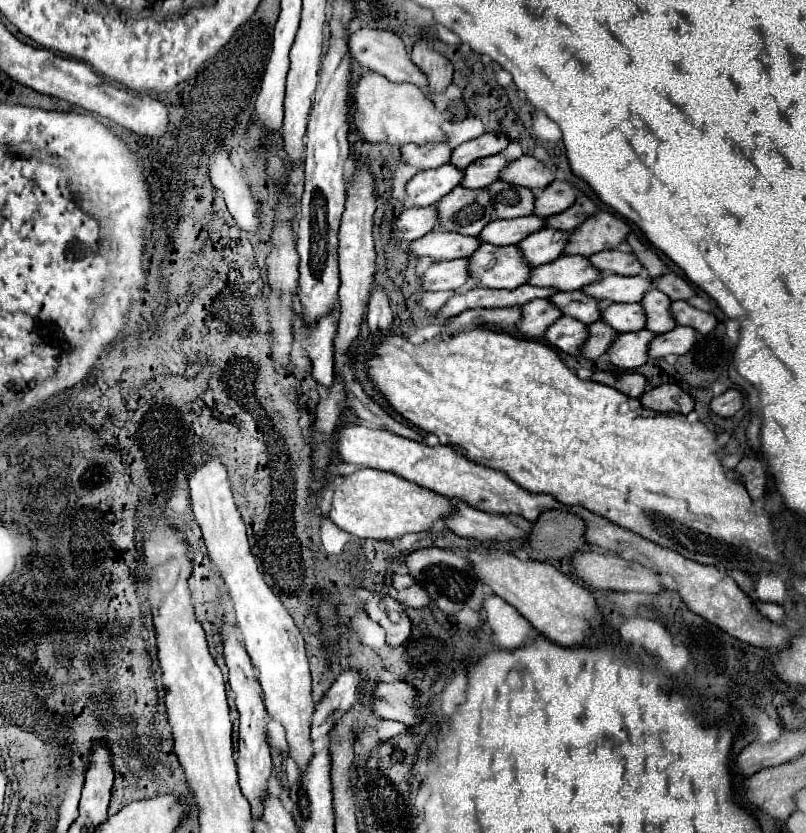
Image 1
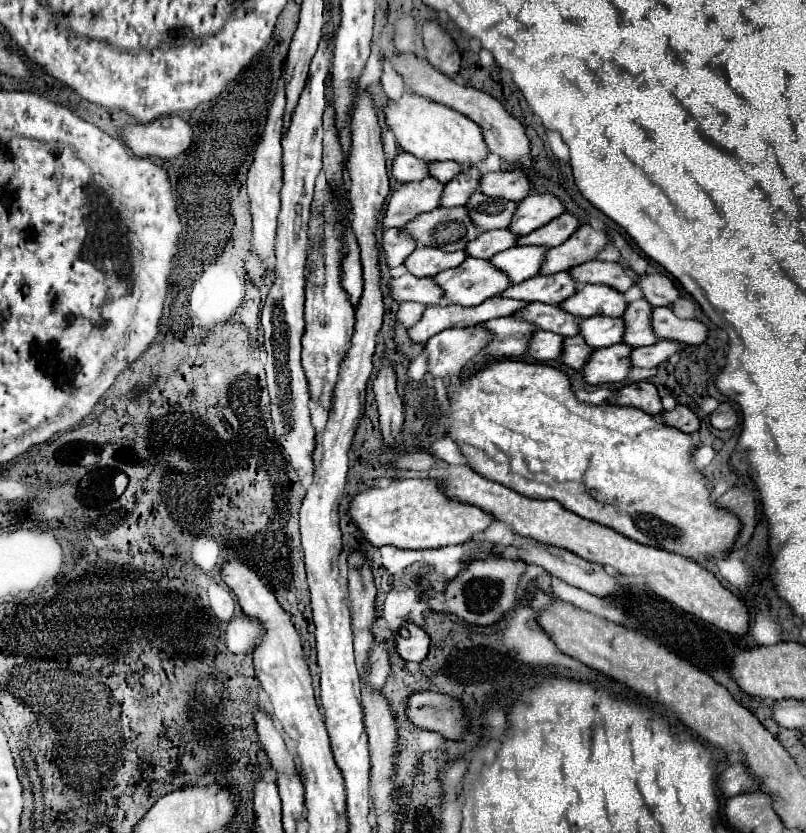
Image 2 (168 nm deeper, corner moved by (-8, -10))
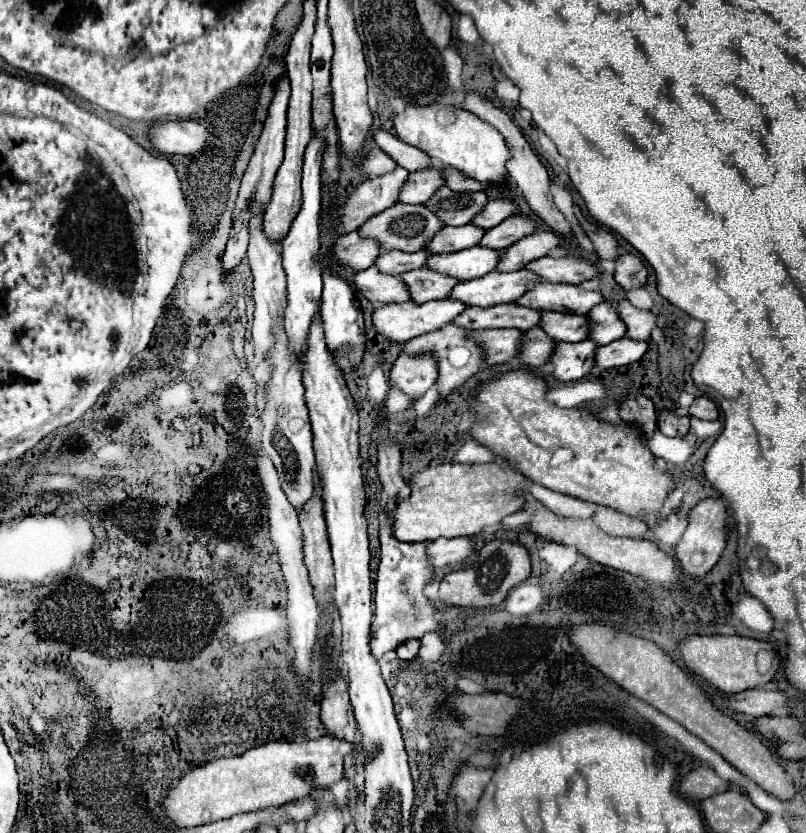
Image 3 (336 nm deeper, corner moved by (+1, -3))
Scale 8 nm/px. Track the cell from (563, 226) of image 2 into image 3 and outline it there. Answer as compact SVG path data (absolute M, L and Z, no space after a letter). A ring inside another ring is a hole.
M509 217L501 221L501 225L495 225L493 229L485 231L485 237L481 239L481 247L489 249L507 249L515 241L519 241L525 235L531 235L535 231L535 223L527 217Z

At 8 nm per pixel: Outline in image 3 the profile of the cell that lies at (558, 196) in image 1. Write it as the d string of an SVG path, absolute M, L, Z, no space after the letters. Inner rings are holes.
M495 199L489 201L483 209L483 213L477 213L477 217L473 219L471 225L477 225L481 229L491 229L495 225L499 225L503 219L511 217L515 213L515 203L511 199Z

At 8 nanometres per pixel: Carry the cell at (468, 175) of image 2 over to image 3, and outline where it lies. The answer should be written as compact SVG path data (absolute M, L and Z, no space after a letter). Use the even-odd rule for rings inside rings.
M435 169L409 173L409 181L401 187L401 203L425 203L443 185L441 175Z

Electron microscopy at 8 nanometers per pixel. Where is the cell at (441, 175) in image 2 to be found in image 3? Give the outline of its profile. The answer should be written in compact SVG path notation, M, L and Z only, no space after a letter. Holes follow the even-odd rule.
M373 129L373 141L403 169L407 171L421 171L421 169L427 169L431 165L429 157L421 151L421 149L415 149L407 143L403 143L399 137L391 135L389 131L385 129Z

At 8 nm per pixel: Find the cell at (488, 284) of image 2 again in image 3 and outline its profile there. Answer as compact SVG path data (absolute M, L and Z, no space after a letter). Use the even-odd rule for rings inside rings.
M415 269L401 277L405 281L405 287L409 289L413 303L425 303L429 299L445 299L453 285L457 285L455 279L445 277L441 273L435 273L431 269Z

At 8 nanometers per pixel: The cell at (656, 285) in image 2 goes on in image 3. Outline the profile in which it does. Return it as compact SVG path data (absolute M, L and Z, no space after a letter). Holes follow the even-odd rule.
M623 253L615 259L615 281L625 289L637 289L643 287L647 283L647 269L643 265L643 261L637 255L631 253Z

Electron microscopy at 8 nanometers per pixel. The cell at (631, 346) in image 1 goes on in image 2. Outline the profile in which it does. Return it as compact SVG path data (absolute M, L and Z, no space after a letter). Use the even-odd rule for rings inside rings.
M614 344L610 348L594 350L582 374L588 384L614 384L624 382L632 368L632 348L628 344Z

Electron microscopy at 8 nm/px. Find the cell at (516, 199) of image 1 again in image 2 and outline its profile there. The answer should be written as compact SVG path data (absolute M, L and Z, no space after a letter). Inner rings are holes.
M474 192L466 208L476 226L480 226L482 230L496 230L496 228L510 226L510 220L514 216L514 208L518 208L518 202L502 200L494 196L482 196L482 192Z

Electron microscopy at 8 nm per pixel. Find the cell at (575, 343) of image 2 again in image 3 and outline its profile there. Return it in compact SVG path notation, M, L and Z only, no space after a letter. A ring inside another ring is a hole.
M543 329L525 331L525 345L521 347L521 357L517 357L517 363L525 367L541 367L551 357L553 345L553 339L545 337Z

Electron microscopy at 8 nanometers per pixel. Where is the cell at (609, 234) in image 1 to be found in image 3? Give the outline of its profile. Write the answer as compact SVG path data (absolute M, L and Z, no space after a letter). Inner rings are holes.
M535 231L529 237L509 245L509 249L501 251L501 261L497 263L495 271L517 271L523 269L529 261L545 257L547 251L557 247L561 239L553 231Z

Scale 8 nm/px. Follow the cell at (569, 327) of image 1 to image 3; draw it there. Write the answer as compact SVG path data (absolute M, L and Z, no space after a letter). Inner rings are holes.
M487 329L487 331L467 331L469 339L477 339L483 349L483 359L487 365L507 363L519 353L523 331L519 329Z

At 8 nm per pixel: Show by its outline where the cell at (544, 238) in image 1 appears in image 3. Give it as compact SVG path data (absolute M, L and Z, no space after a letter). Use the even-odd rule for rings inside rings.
M479 247L457 251L457 253L437 253L425 261L427 269L435 269L439 273L445 273L457 281L469 281L483 277L495 269L499 261L499 251Z

